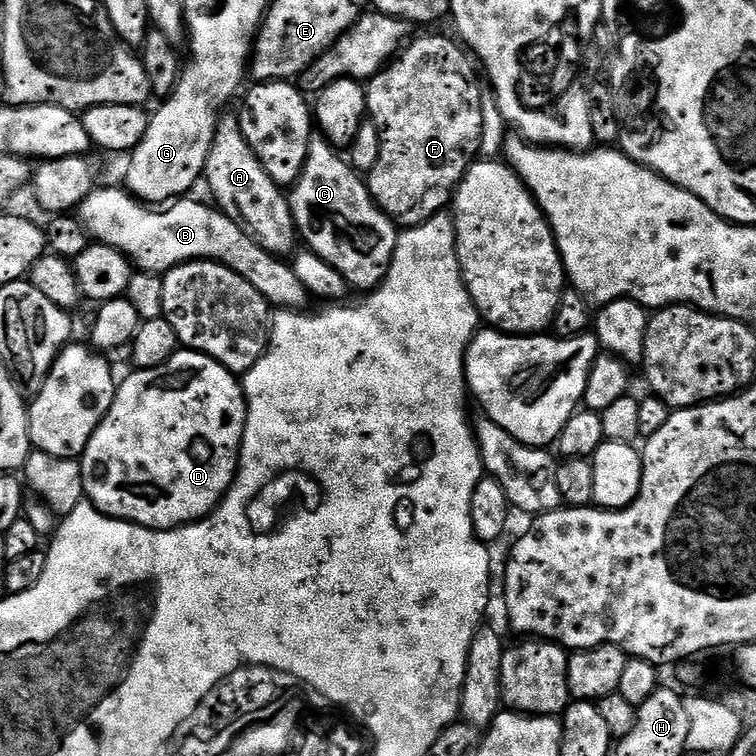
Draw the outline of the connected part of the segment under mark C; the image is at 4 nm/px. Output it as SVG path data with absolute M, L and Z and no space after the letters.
M313 139L311 146L308 147L304 169L291 189L288 205L292 208L292 217L296 223L299 239L303 243L305 240L308 243L305 245L311 251L330 266L334 266L334 270L338 270L338 274L342 274L342 278L346 278L346 282L353 289L375 290L380 287L388 267L392 265L392 255L396 249L398 235L397 225L393 224L390 217L372 200L368 185L362 179L361 173L357 172L327 140Z

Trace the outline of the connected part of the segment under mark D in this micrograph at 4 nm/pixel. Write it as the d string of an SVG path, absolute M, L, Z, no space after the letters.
M177 350L162 366L141 368L133 371L133 373L133 376L128 376L125 380L119 381L116 397L106 414L106 418L102 418L98 430L94 430L94 434L90 438L86 462L80 465L84 495L105 516L112 516L116 520L129 520L132 524L141 524L143 528L171 530L183 528L186 524L195 524L197 520L209 516L220 505L221 500L224 499L224 496L230 490L230 486L236 480L236 472L240 468L240 447L242 446L244 427L248 417L248 402L244 398L241 381L230 369L219 364L214 358L191 350Z

